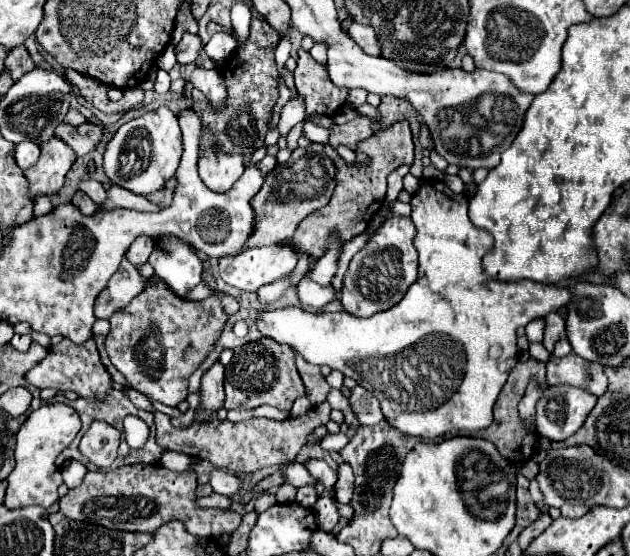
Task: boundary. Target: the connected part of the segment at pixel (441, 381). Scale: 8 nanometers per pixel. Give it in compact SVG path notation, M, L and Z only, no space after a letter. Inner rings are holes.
M423 179L419 191L411 199L411 207L411 221L417 229L413 245L419 253L419 277L395 307L367 319L353 317L347 311L307 313L299 307L287 307L259 313L257 329L263 337L291 345L305 361L337 369L325 377L331 387L341 389L343 375L357 381L357 385L379 399L385 419L403 433L439 437L453 429L487 429L493 423L497 395L503 389L511 367L517 363L517 327L541 319L551 311L559 311L569 303L571 293L537 281L489 279L481 267L481 259L493 247L493 237L469 221L467 197L455 195L445 183ZM493 347L501 349L499 357L489 355L489 349ZM363 361L367 361L369 367L359 371Z

